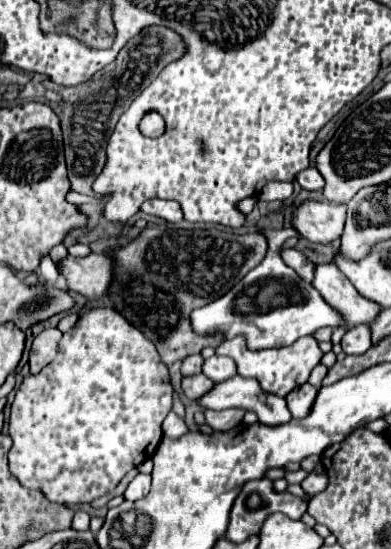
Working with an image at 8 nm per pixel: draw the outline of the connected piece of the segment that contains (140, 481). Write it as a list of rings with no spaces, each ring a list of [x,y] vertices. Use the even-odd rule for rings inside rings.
[[[138,474],[126,488],[124,492],[124,500],[128,502],[136,502],[140,498],[144,498],[150,492],[150,476],[148,474]]]

